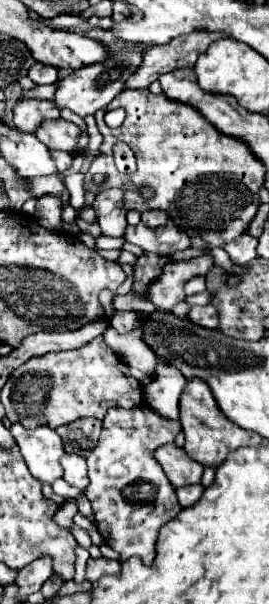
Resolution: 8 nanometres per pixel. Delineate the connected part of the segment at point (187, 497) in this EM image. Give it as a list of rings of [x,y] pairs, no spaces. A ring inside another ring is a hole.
[[[197,483],[197,485],[187,485],[187,487],[177,489],[179,503],[181,503],[183,507],[189,507],[189,505],[197,503],[197,501],[199,501],[199,497],[203,495],[203,489],[205,489],[205,487],[203,487],[201,483]]]

